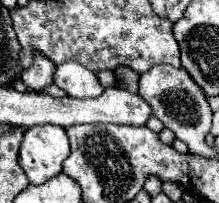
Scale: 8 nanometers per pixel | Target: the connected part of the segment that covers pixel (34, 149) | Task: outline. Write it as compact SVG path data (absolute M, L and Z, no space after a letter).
M34 125L24 131L18 163L32 185L42 185L62 171L70 143L64 129L56 125Z

